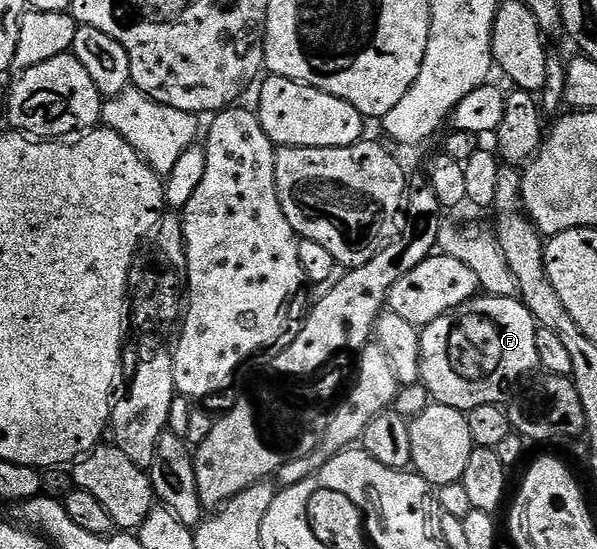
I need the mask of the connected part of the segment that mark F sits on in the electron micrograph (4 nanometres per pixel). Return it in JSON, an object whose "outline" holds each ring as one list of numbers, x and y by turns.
{"outline":[[487,295,473,297,465,305,443,313,429,325,423,326,420,335,420,350,422,351,420,380,423,388,428,388,428,393,432,396,429,398,435,404,454,407,461,411,482,407,482,403,501,404,509,396,513,386,517,384,515,381,519,377,527,378,533,372,531,369,537,368,537,328,538,322,532,316,532,312,525,307,523,301,516,297,489,297]]}

